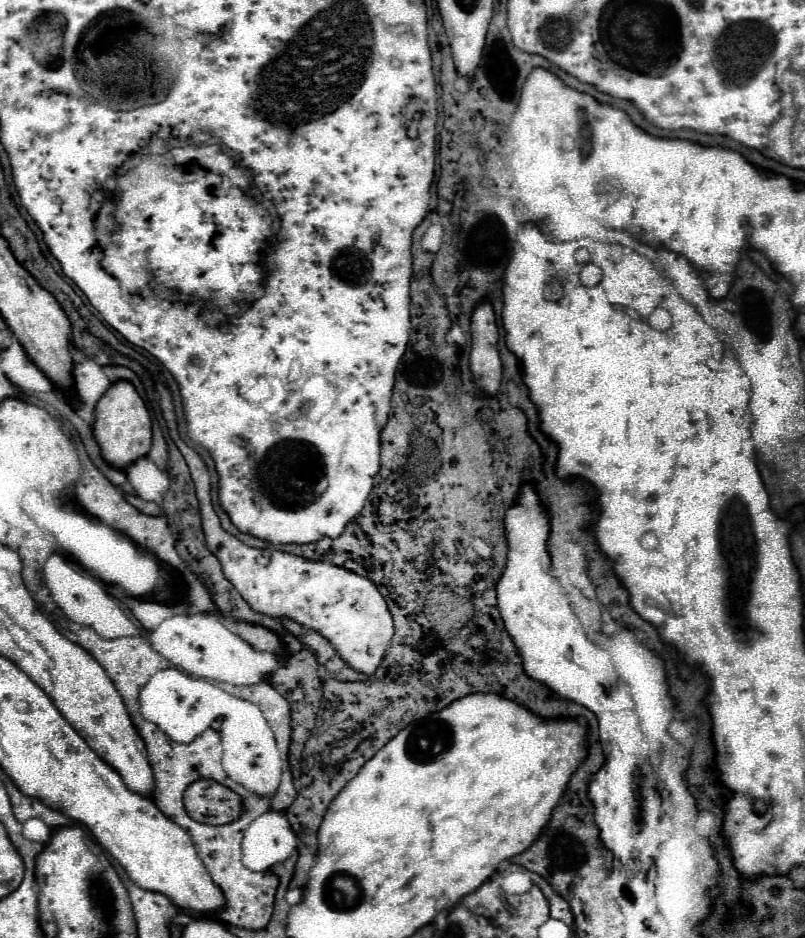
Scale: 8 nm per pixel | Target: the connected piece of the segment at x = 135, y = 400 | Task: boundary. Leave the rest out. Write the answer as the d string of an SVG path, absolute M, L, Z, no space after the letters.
M122 379L112 383L110 389L96 403L94 437L100 443L104 459L118 469L126 469L128 463L132 463L132 459L140 459L140 455L146 455L150 451L152 445L150 413L130 381Z

